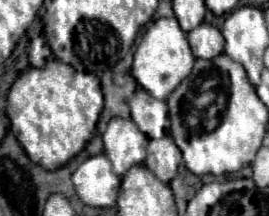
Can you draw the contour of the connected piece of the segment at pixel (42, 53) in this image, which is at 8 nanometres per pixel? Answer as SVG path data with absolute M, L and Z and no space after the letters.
M38 36L30 41L28 59L30 65L36 68L43 68L46 61L52 59L52 51L46 45L43 36Z

